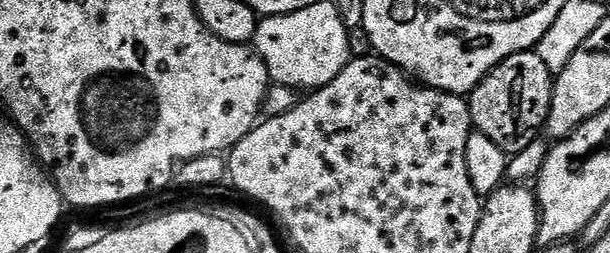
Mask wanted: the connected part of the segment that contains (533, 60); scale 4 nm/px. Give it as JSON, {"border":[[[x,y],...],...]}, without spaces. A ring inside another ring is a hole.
{"border":[[[536,51],[516,53],[499,63],[468,94],[469,114],[476,132],[487,135],[495,147],[514,155],[531,145],[534,135],[546,128],[555,75]]]}

